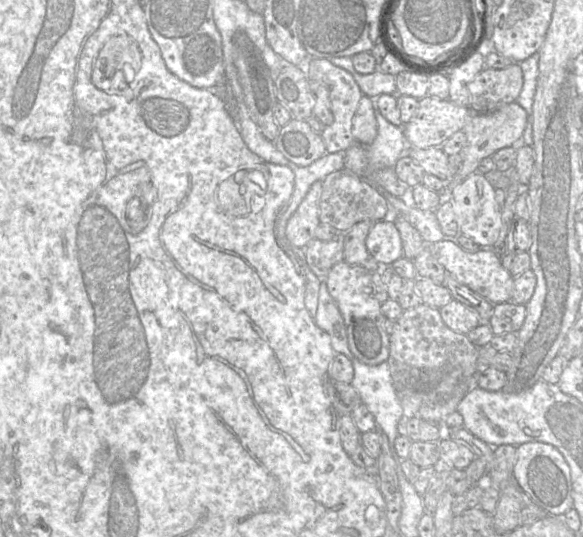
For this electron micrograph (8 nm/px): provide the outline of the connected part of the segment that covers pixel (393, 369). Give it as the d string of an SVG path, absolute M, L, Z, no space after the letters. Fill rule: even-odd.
M424 303L404 310L395 321L389 336L390 354L387 363L393 386L397 391L403 413L408 418L419 417L428 422L442 425L443 420L457 410L457 403L476 386L479 348L465 334L451 330L442 320L439 309Z

